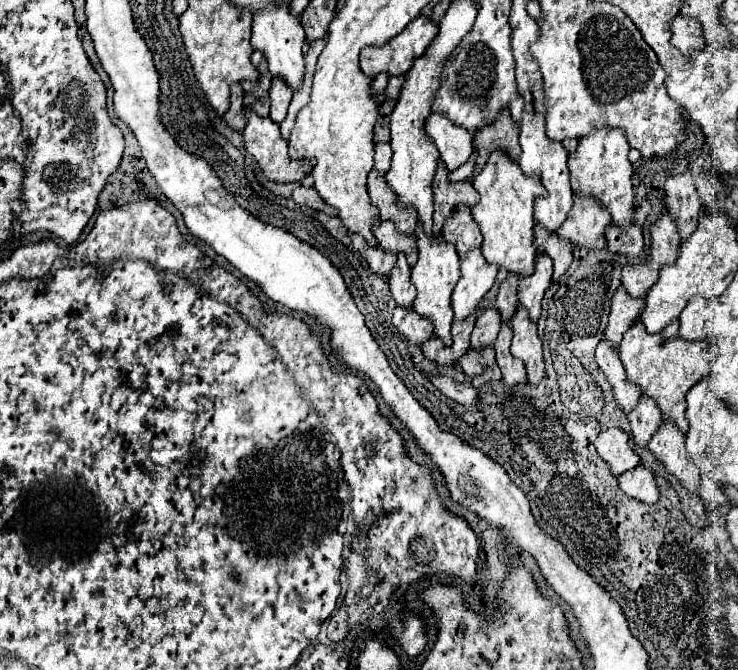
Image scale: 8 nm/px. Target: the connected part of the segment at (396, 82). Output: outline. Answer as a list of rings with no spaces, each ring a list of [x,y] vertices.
[[[401,75],[401,77],[391,77],[389,83],[387,83],[387,89],[385,89],[387,97],[397,99],[399,93],[401,93],[401,89],[403,89],[403,83],[405,83],[405,75]]]

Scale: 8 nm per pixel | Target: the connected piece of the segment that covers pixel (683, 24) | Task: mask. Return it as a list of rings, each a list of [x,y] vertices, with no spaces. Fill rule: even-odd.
[[[679,15],[673,23],[673,33],[677,37],[677,47],[681,47],[685,55],[689,55],[693,49],[703,49],[705,45],[701,23],[697,19]]]

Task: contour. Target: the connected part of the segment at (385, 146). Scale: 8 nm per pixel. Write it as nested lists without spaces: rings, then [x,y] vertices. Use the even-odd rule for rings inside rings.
[[[379,143],[375,147],[375,167],[379,173],[387,173],[391,163],[391,147],[389,143]]]

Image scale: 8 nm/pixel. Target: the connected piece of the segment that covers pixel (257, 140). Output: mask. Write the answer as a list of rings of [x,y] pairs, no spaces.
[[[247,109],[247,119],[247,127],[243,129],[245,149],[259,161],[267,179],[277,183],[301,181],[313,169],[313,161],[289,157],[287,141],[281,137],[275,121],[259,117],[253,109]]]

